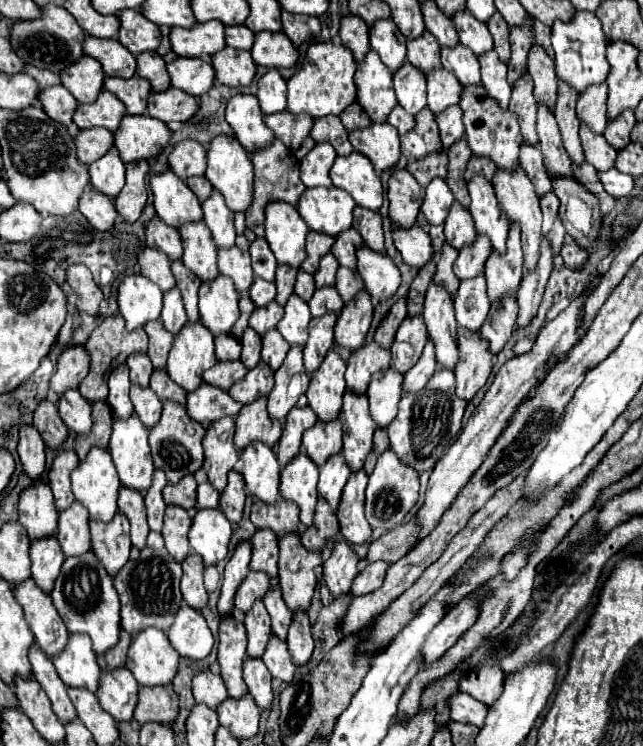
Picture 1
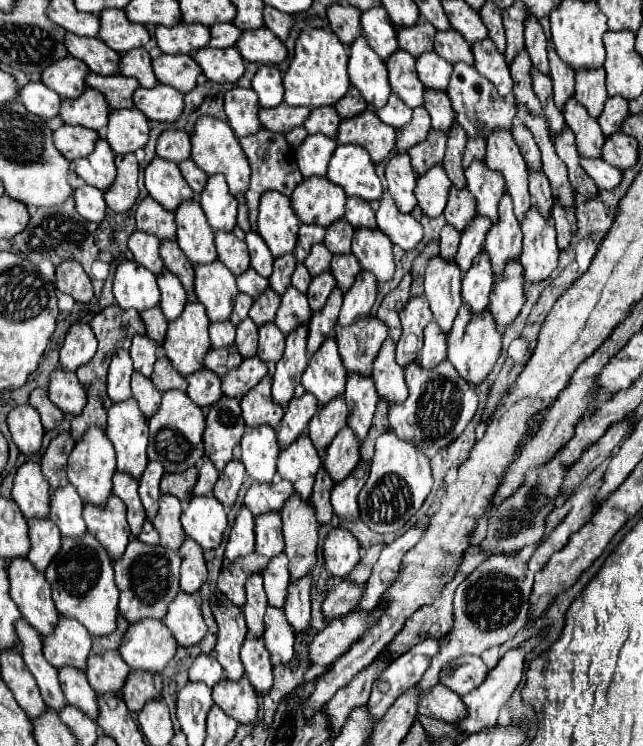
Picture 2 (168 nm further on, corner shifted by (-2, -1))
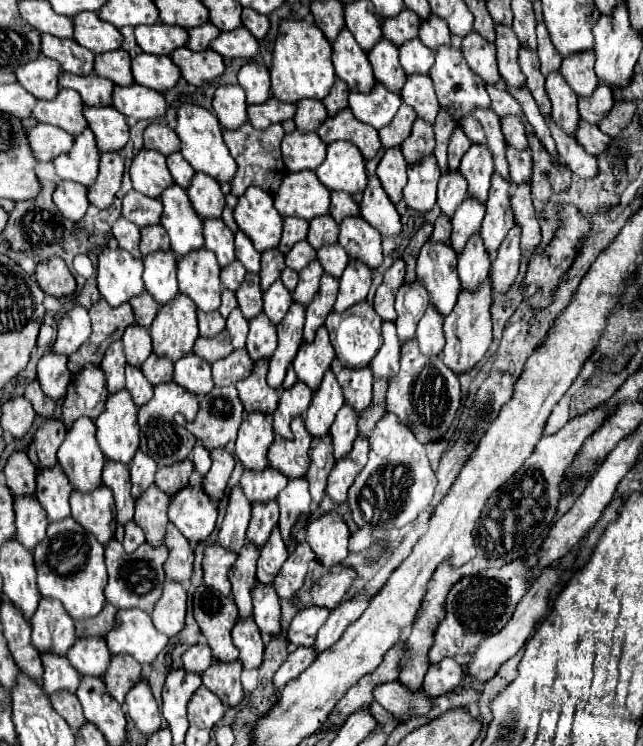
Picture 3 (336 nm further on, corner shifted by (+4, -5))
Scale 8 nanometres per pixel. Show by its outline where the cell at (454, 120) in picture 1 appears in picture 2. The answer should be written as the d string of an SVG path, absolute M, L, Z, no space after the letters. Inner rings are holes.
M424 88L424 108L430 114L432 128L448 132L448 128L454 124L456 114L452 112L450 100L444 90L434 90L434 88Z

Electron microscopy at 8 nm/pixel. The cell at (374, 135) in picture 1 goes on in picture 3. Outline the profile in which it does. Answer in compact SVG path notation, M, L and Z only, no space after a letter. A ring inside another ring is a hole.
M344 108L334 118L328 118L322 124L322 128L318 128L318 136L326 144L332 144L336 140L346 140L346 142L356 144L366 160L372 160L378 154L378 150L382 148L378 130L374 126L362 124L358 118L354 118L350 108Z

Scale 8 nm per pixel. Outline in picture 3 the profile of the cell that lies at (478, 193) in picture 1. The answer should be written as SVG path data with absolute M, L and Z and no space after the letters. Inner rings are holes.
M472 144L472 148L464 154L460 162L460 172L468 182L468 196L484 204L490 188L490 178L494 174L490 150L486 146Z

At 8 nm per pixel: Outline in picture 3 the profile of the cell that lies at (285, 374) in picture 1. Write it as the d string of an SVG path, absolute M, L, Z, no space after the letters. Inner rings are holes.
M292 304L284 320L278 324L278 348L270 358L268 384L274 390L282 390L282 382L286 378L286 370L292 364L298 346L302 346L302 328L304 328L304 306Z

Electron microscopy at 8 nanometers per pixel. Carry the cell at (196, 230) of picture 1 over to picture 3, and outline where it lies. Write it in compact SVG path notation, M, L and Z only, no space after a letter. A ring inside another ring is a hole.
M174 184L166 188L166 192L162 192L160 200L164 204L162 226L170 236L172 252L178 258L182 258L194 250L204 248L202 220L194 212L190 198L186 196L186 190Z

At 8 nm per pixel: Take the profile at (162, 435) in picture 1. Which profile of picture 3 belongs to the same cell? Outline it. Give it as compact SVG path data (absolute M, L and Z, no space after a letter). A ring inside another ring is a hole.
M174 382L168 384L158 384L154 386L154 396L150 402L146 402L140 412L138 412L138 424L140 424L140 450L144 454L148 454L158 468L164 466L172 466L178 464L182 460L186 460L196 444L196 438L192 434L188 434L182 426L174 424L174 416L182 414L188 422L194 420L198 412L198 398L190 396L190 392L186 392L184 388L180 388Z

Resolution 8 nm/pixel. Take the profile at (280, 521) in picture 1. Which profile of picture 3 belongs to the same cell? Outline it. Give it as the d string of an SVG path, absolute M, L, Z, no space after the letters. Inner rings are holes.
M266 468L262 472L244 470L244 474L240 478L240 486L250 502L276 500L278 492L282 488L286 488L286 484L288 484L286 476L282 476L282 472L278 472L274 468Z

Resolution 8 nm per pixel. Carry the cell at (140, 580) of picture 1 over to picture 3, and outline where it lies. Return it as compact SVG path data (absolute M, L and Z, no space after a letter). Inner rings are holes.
M112 540L106 546L106 568L108 568L108 586L104 590L106 600L116 608L116 610L132 610L140 608L144 612L152 612L154 604L158 602L158 596L162 594L162 584L166 580L164 576L164 562L168 556L168 548L152 548L148 544L142 544L136 552L126 554L122 544L118 540Z

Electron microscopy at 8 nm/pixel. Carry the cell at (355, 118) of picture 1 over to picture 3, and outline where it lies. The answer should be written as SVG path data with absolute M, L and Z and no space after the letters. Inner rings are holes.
M338 80L338 82L332 86L330 94L322 100L330 116L334 116L338 110L342 110L342 108L348 106L348 104L346 104L346 96L348 96L348 94L350 94L350 90L346 88L346 82Z

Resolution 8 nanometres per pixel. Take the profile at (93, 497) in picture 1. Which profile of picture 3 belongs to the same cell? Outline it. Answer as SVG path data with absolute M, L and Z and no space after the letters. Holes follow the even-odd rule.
M78 418L68 430L66 440L58 450L58 464L78 492L96 490L102 480L104 454L96 442L96 426L90 418Z

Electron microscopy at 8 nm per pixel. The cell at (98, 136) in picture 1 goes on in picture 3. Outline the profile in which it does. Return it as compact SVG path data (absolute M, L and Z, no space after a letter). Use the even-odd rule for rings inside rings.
M36 124L32 130L28 130L28 138L34 156L40 162L52 162L54 156L70 152L70 148L74 146L74 138L68 132L62 132L60 128L54 128L50 124Z

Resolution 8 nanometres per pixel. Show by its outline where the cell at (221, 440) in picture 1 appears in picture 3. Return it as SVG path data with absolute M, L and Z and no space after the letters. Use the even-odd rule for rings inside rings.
M214 386L212 392L200 398L200 410L194 422L188 424L181 414L176 414L174 424L192 432L200 444L212 452L214 448L224 448L228 442L236 440L242 412L244 408L234 386Z

